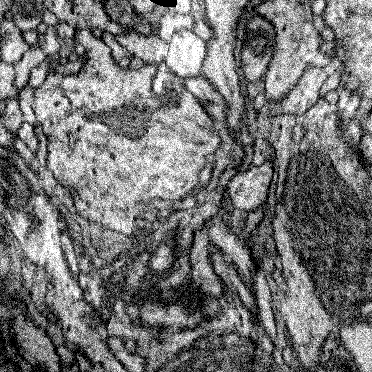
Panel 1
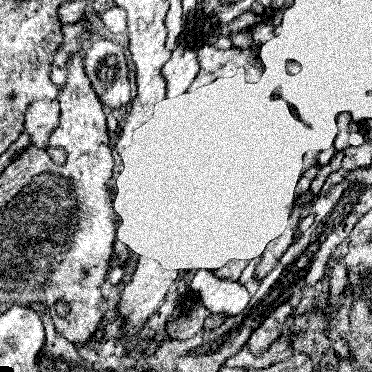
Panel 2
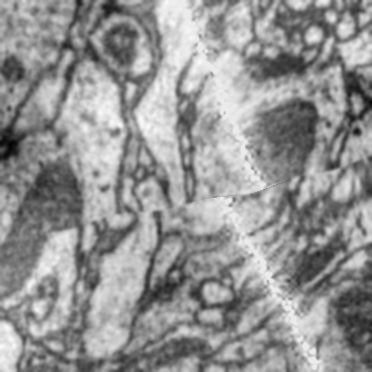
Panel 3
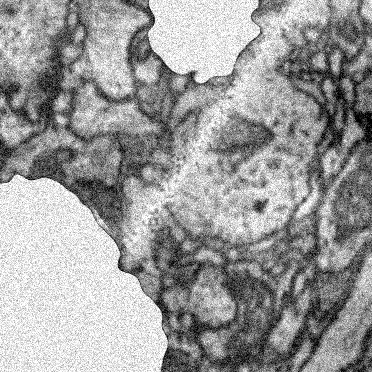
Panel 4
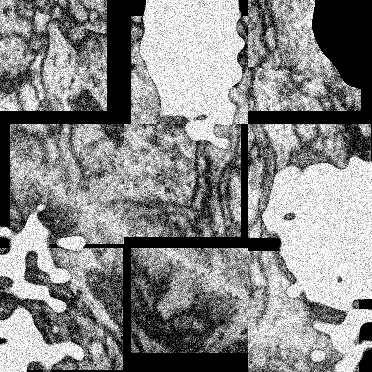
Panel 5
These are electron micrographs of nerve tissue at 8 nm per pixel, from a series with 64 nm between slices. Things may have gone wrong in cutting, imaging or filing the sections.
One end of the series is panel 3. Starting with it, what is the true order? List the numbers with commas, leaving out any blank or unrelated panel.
3, 2, 5, 1, 4

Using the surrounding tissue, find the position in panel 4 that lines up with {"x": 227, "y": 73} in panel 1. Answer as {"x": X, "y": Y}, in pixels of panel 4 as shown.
{"x": 172, "y": 80}

